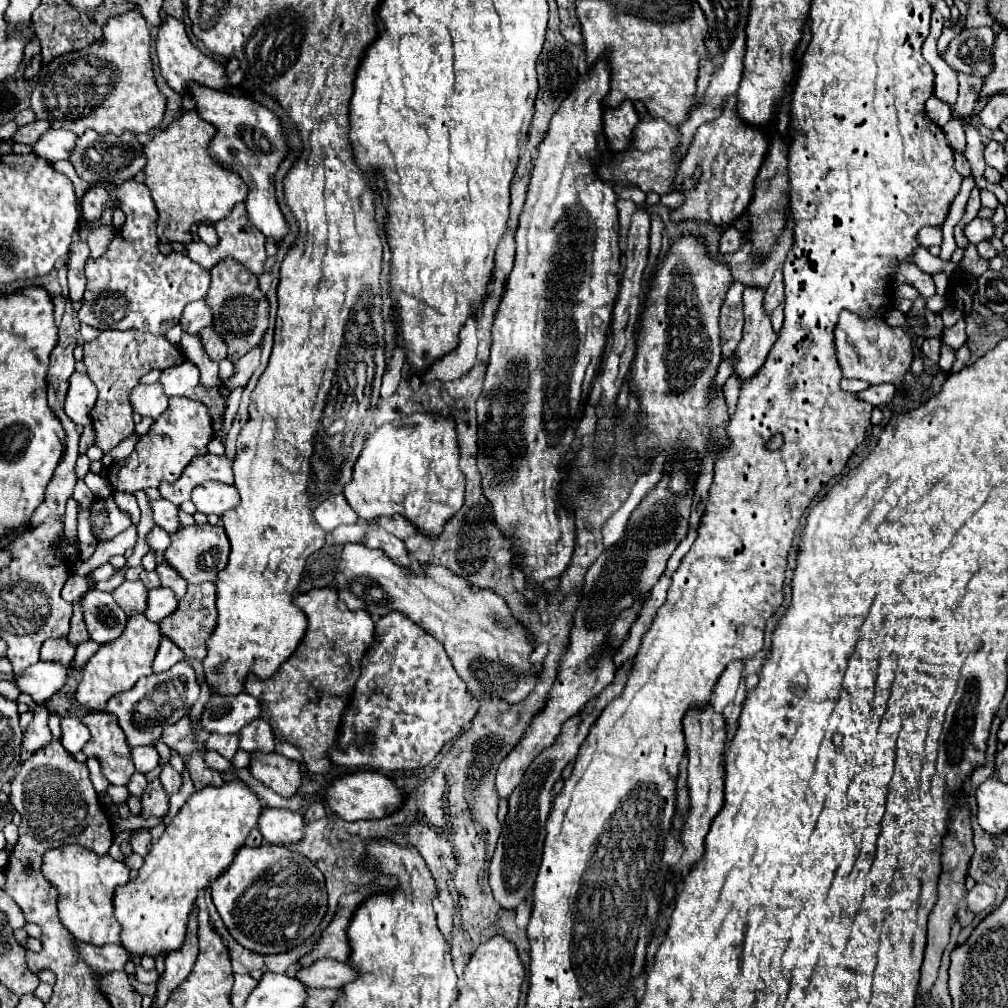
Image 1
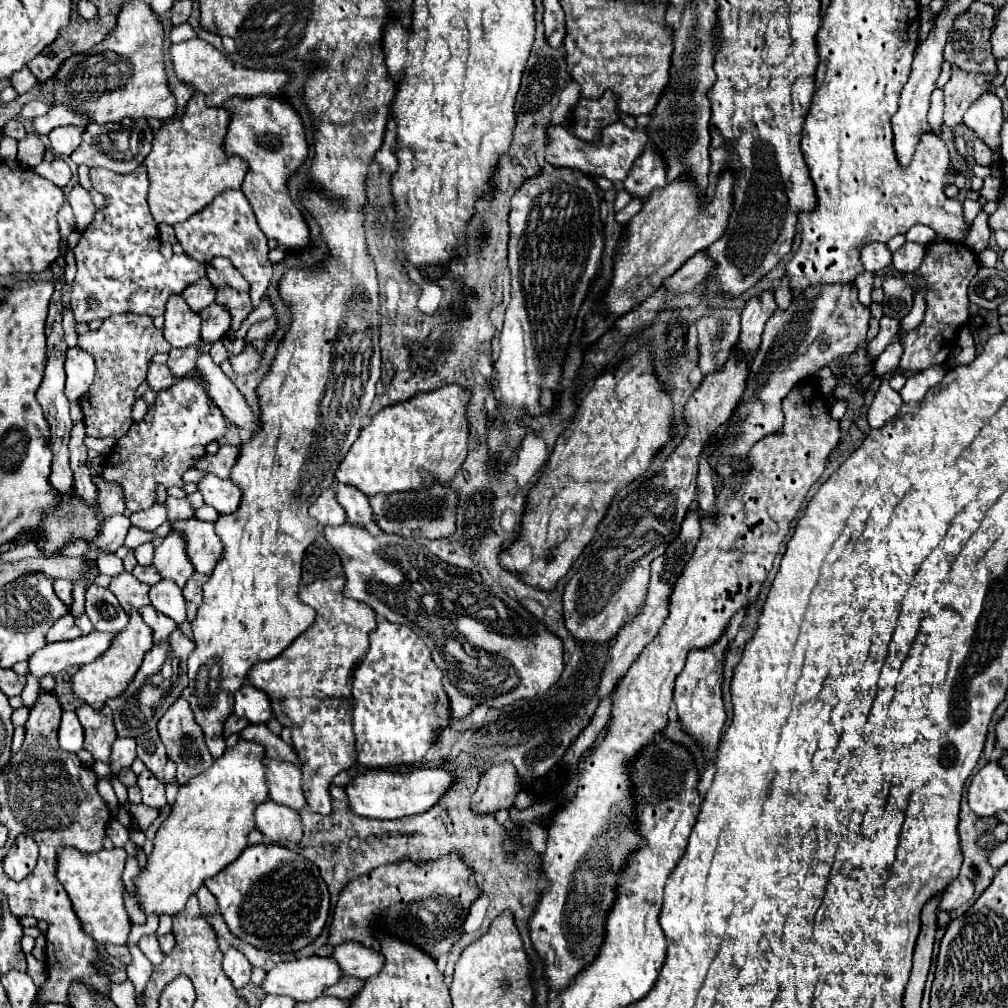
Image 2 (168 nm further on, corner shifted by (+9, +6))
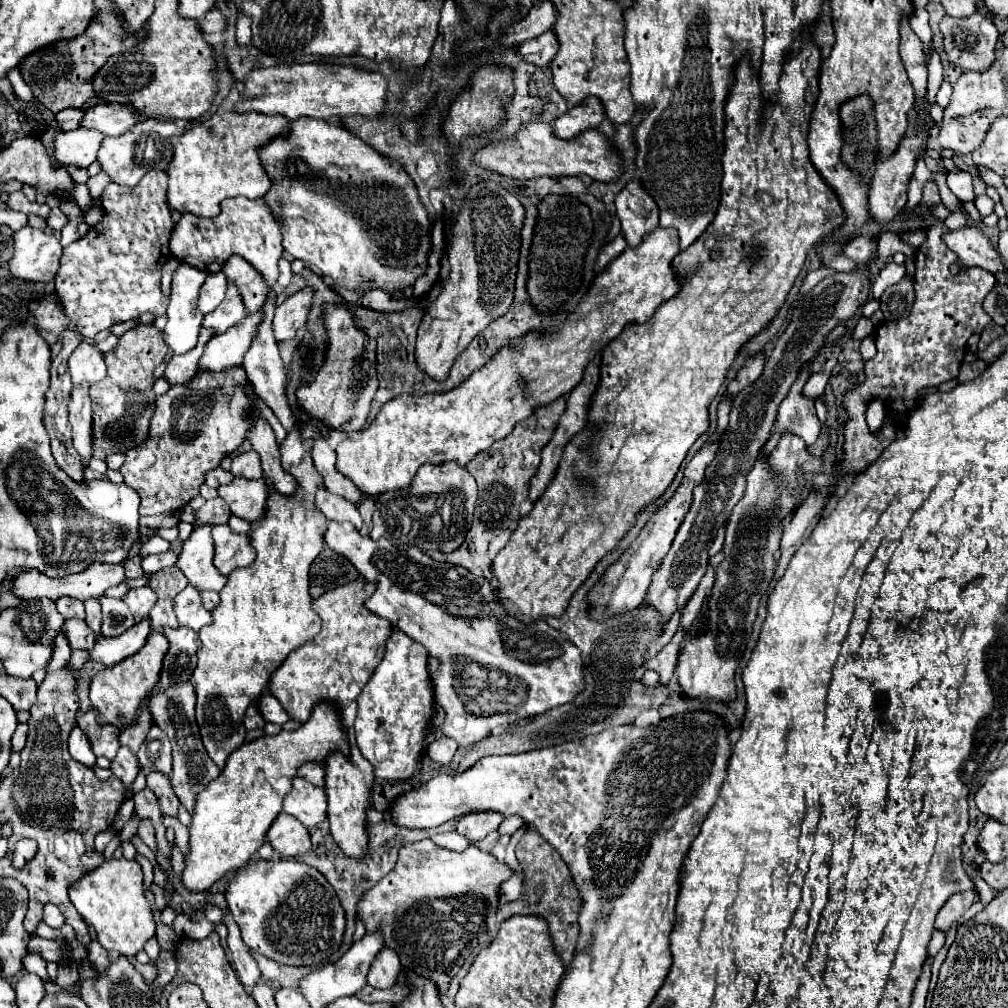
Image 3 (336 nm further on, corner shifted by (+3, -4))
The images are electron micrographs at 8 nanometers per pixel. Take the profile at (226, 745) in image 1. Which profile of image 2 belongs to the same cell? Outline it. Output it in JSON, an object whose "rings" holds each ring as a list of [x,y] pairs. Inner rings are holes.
{"rings":[[[229,716],[227,722],[225,722],[225,730],[223,730],[223,736],[231,736],[231,734],[239,734],[249,722],[245,718],[237,718],[237,716]]]}

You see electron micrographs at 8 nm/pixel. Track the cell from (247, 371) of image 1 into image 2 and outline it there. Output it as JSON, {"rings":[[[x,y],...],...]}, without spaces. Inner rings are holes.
{"rings":[[[273,318],[263,320],[263,322],[255,322],[247,334],[245,334],[245,344],[251,344],[255,350],[261,350],[267,342],[267,338],[277,330],[277,324]]]}

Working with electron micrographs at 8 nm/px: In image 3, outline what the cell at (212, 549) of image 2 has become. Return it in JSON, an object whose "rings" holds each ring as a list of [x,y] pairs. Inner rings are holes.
{"rings":[[[227,524],[213,528],[215,540],[215,568],[221,574],[231,574],[235,568],[243,568],[255,560],[255,548],[247,534],[235,534]]]}

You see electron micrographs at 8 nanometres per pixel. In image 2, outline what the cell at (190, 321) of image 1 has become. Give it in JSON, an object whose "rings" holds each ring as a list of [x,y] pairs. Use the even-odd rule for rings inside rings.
{"rings":[[[201,278],[197,284],[191,284],[189,288],[185,288],[181,298],[189,304],[193,312],[199,312],[201,308],[207,308],[209,304],[215,302],[215,290],[207,278]]]}

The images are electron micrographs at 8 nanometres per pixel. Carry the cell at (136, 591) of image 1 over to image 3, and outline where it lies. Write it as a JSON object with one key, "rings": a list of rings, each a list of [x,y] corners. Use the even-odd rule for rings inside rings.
{"rings":[[[145,586],[145,588],[133,588],[123,598],[123,602],[129,606],[131,614],[135,616],[135,622],[141,622],[149,614],[149,610],[155,606],[157,596],[155,596],[155,592],[149,586]]]}

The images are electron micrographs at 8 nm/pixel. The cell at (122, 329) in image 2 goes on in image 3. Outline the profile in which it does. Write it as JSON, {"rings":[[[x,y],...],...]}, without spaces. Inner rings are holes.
{"rings":[[[139,324],[127,330],[113,352],[105,354],[107,376],[101,382],[91,384],[93,400],[93,458],[107,460],[111,454],[125,454],[127,450],[143,444],[149,434],[149,420],[155,410],[153,370],[165,360],[169,348],[163,340],[163,332],[153,324]]]}

